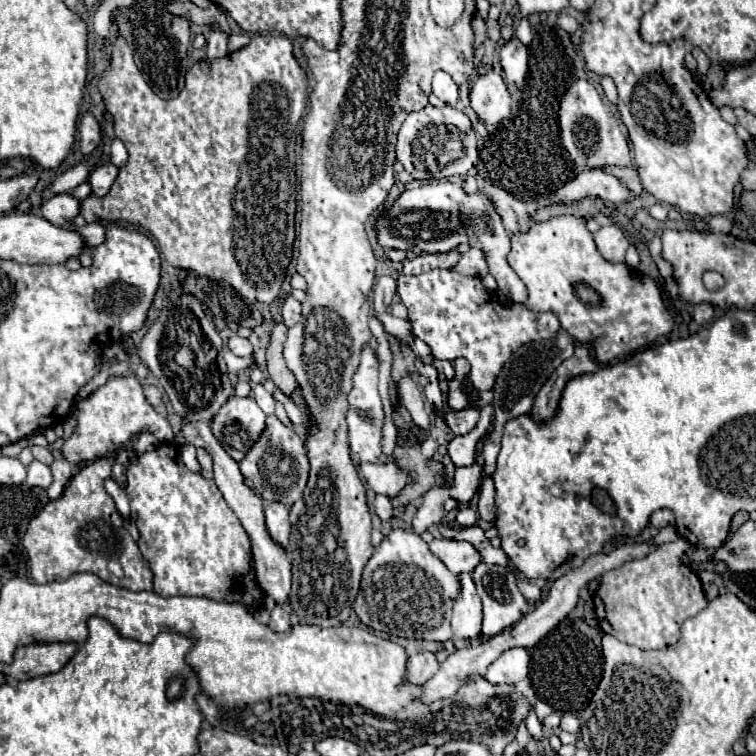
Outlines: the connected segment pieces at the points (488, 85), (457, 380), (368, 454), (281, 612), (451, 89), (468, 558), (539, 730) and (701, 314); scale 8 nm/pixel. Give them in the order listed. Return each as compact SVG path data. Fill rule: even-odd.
M495 71L479 77L469 93L471 107L485 125L499 125L511 113L511 95L503 77Z
M455 359L453 363L453 369L455 369L455 377L449 379L449 395L447 395L447 403L453 411L463 411L463 409L471 409L475 407L477 399L479 399L479 393L473 385L467 387L467 391L463 389L463 383L469 379L469 361L467 359ZM459 361L463 361L463 369L459 369Z
M363 349L361 365L353 375L353 389L349 393L349 411L347 411L347 425L349 425L349 443L351 455L355 463L385 463L385 455L381 453L381 427L383 427L383 407L377 393L377 373L379 361L375 359L371 349Z
M277 605L273 611L271 611L271 619L269 619L269 627L273 631L287 631L291 627L289 623L289 613L285 607Z
M437 71L435 73L435 77L433 77L433 93L441 99L441 101L445 101L447 105L455 105L457 103L457 99L459 99L459 87L457 87L457 83L451 79L451 75L449 73L445 73L445 71Z
M435 537L429 543L429 549L455 575L471 573L483 561L481 553L467 541L449 541L449 539L443 539L443 537Z
M533 707L529 709L529 715L527 715L527 719L525 719L525 725L527 725L529 733L531 733L535 739L541 739L541 737L543 737L543 725L541 725L541 721L537 719Z
M699 303L693 307L693 321L697 325L703 325L703 323L709 323L713 319L713 307L707 305L707 303Z

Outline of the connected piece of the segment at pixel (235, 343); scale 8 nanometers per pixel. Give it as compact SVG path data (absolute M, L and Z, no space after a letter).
M233 335L233 337L229 337L227 343L229 343L229 349L239 357L251 357L253 355L253 345L251 345L249 339Z

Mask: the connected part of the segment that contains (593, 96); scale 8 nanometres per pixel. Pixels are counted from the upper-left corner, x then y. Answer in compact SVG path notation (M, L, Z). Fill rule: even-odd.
M577 79L567 89L567 93L561 99L559 105L559 129L561 129L561 143L571 155L573 163L579 167L607 167L607 165L633 165L627 139L623 137L619 129L617 117L611 113L609 105L603 101L603 97L597 93L597 89Z

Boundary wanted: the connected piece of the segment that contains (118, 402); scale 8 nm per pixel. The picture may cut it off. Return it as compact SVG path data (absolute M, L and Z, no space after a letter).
M133 375L123 377L109 377L105 385L93 391L85 401L75 403L73 413L77 417L77 427L73 435L63 443L63 457L69 463L93 461L95 457L113 455L113 451L125 445L131 437L141 431L153 431L157 439L165 439L167 443L173 441L171 425L165 417L161 417L145 399L141 383Z

